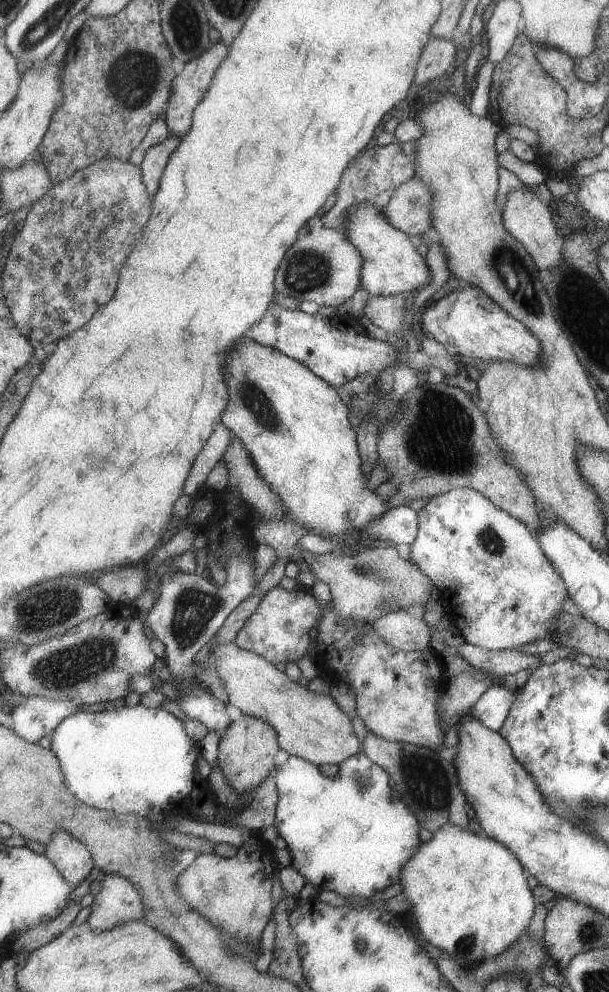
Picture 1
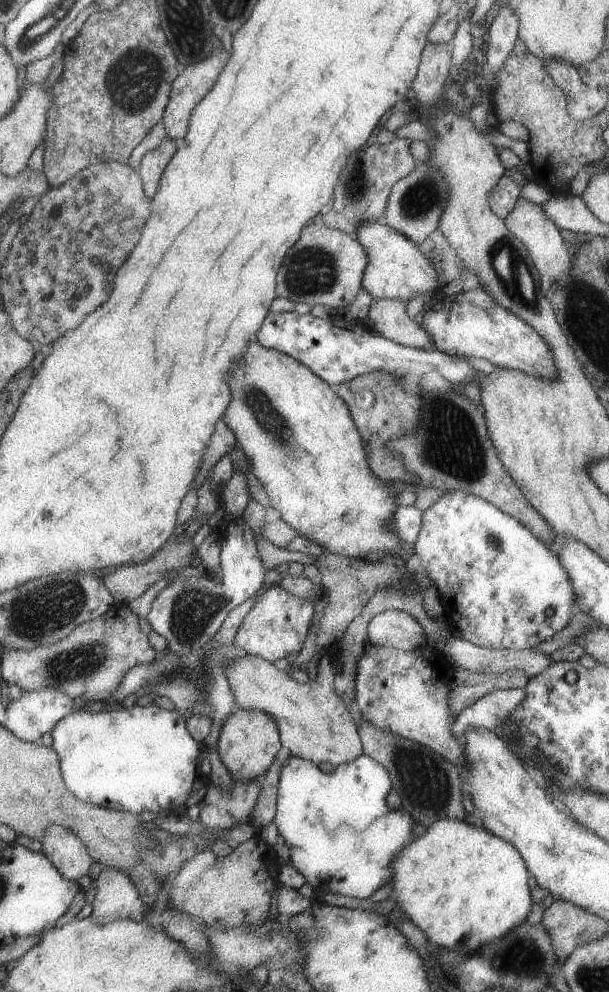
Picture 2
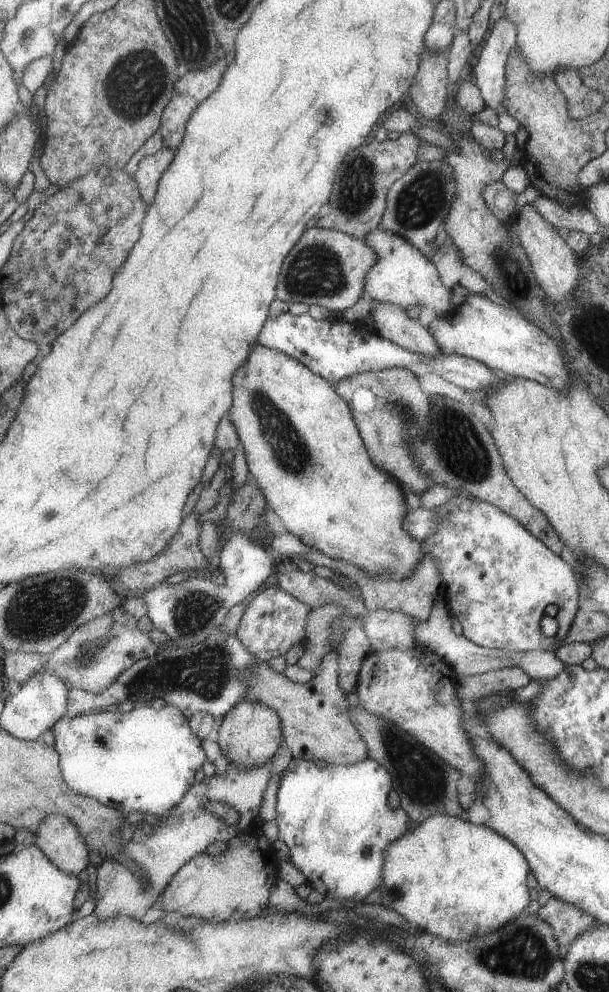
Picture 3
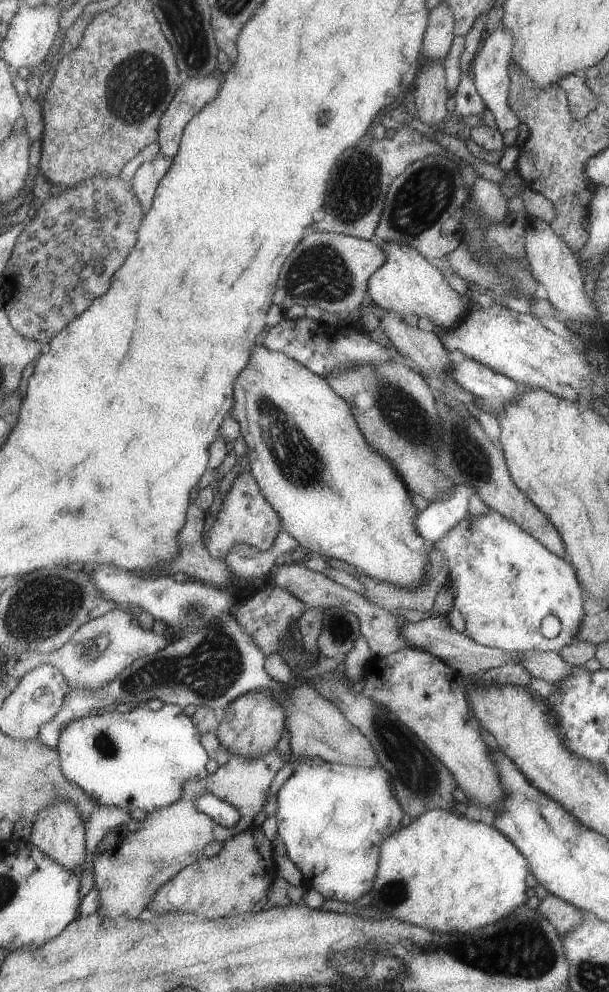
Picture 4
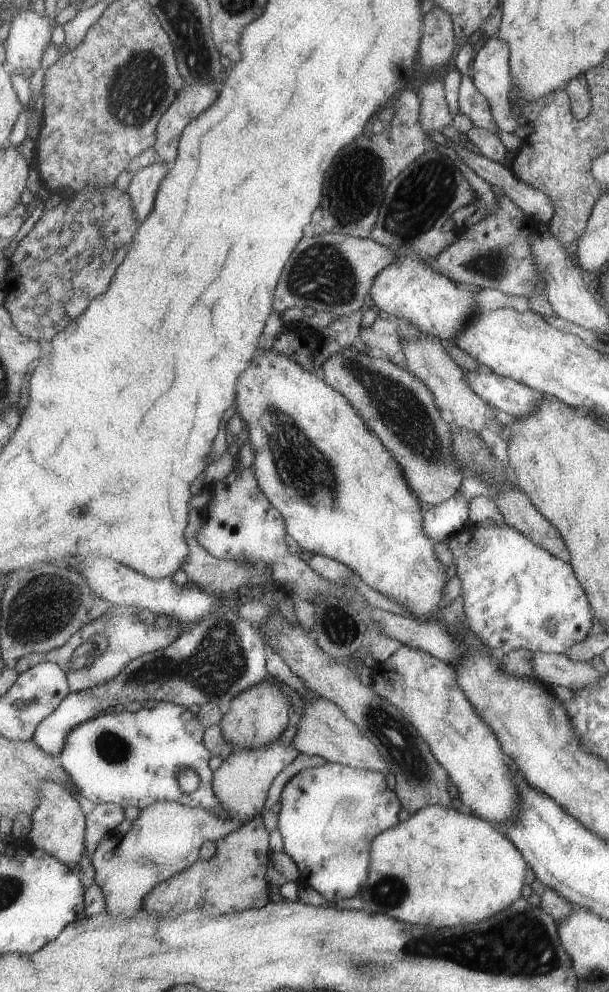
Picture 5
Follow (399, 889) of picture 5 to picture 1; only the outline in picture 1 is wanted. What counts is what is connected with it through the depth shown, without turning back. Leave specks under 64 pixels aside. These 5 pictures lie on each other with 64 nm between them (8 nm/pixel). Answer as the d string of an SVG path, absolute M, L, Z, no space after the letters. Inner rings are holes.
M443 824L429 842L421 844L413 858L403 866L401 894L411 904L411 916L419 926L419 934L437 946L443 954L455 958L463 968L485 962L511 948L525 932L535 912L535 890L529 886L529 872L523 860L505 842L475 834L463 826Z

